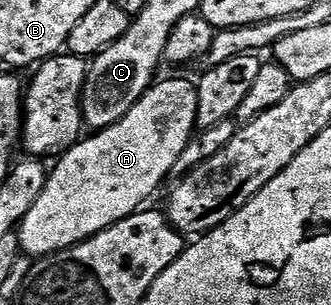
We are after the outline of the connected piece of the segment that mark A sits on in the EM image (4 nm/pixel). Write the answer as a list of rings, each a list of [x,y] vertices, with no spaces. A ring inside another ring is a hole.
[[[162,79],[149,87],[146,94],[134,105],[134,109],[130,109],[130,113],[122,117],[122,121],[112,127],[97,130],[92,136],[89,134],[81,138],[76,146],[55,160],[56,168],[53,166],[48,172],[42,197],[34,201],[34,209],[26,213],[18,228],[20,250],[25,256],[43,257],[53,255],[55,251],[65,251],[75,243],[81,243],[99,231],[112,227],[119,219],[135,215],[147,204],[144,202],[163,185],[164,178],[172,175],[178,157],[182,157],[186,145],[197,130],[198,97],[193,80]]]

